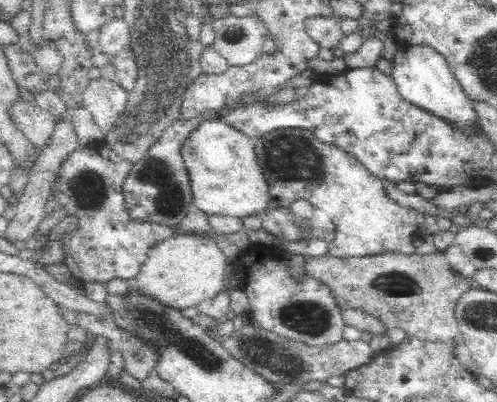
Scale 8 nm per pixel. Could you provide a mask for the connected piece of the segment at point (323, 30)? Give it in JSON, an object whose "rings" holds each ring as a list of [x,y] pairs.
{"rings":[[[312,16],[305,20],[305,29],[309,38],[322,48],[334,50],[339,48],[340,42],[346,37],[340,29],[336,16]]]}

